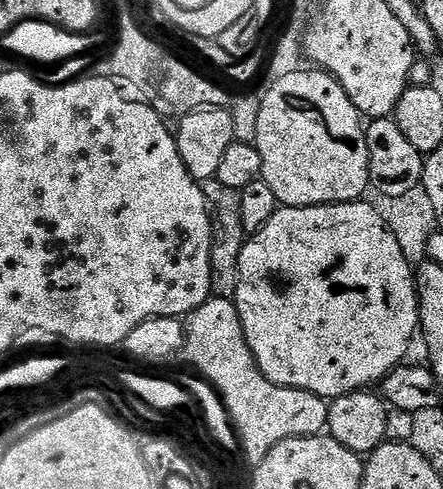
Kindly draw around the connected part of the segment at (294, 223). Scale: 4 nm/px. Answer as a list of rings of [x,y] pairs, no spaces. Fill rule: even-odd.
[[[363,201],[328,203],[324,207],[281,207],[274,213],[274,217],[270,217],[270,221],[266,221],[260,232],[245,242],[238,261],[238,269],[240,270],[238,289],[234,302],[238,309],[238,317],[242,321],[244,336],[262,373],[279,387],[309,391],[325,401],[349,395],[351,391],[371,388],[373,386],[371,383],[379,384],[392,370],[403,364],[411,338],[420,330],[420,302],[413,260],[402,251],[402,246],[398,245],[394,233],[378,217],[378,213]]]

